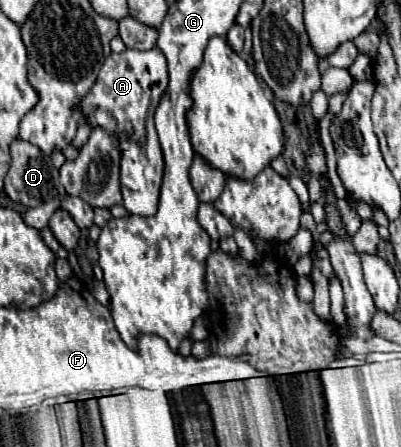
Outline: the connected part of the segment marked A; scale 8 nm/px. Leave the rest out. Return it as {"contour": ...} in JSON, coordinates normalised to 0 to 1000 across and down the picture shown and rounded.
{"contour":[[[389,105],[374,114],[339,114],[314,110],[309,119],[279,119],[234,195],[200,230],[200,248],[209,253],[214,271],[229,284],[259,284],[279,302],[299,302],[299,333],[304,333],[304,374],[299,374],[299,409],[304,409],[304,441],[309,463],[329,481],[374,485],[394,468],[394,432],[409,387],[409,356],[399,324],[379,324],[364,315],[364,257],[374,239],[379,204],[414,204],[419,159],[414,159],[414,128]]]}

